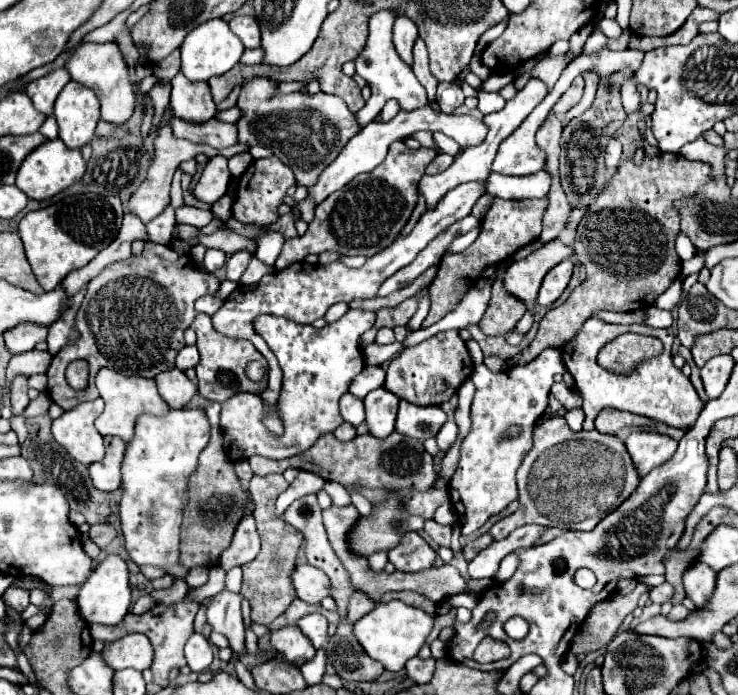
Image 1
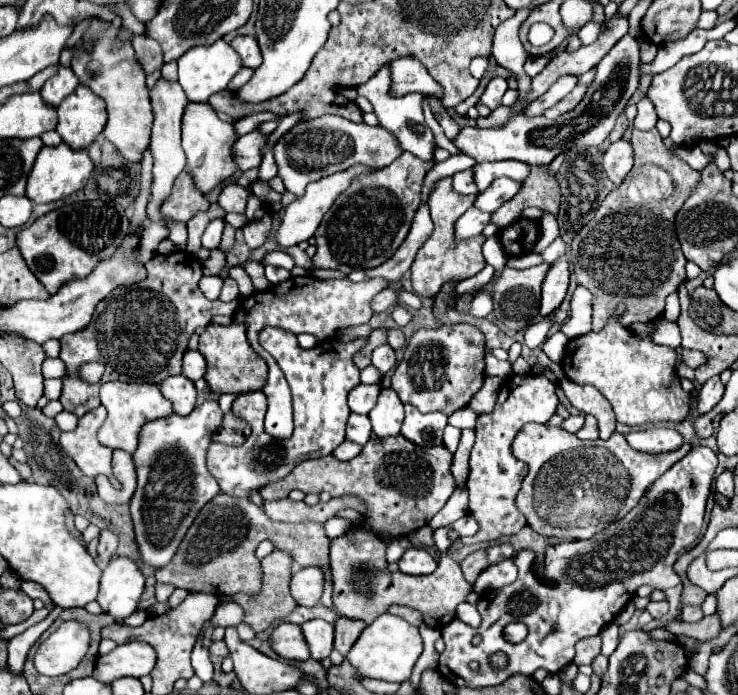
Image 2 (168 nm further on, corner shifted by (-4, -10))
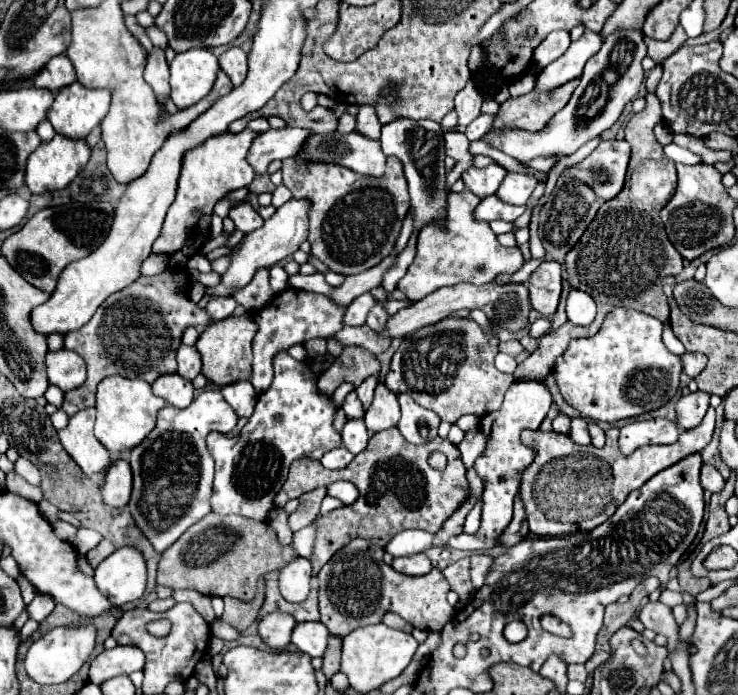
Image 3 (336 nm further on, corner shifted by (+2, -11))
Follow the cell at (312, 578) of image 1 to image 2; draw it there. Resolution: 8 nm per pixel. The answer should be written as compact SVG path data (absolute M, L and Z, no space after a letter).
M310 566L292 574L290 594L300 606L316 606L322 596L322 586L324 586L322 570L316 566Z

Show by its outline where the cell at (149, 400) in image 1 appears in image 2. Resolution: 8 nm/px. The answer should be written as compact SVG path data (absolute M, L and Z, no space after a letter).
M106 382L100 386L100 400L102 406L108 410L104 424L98 430L100 444L112 450L134 452L138 446L140 430L146 422L166 418L172 414L172 402L168 402L156 384L128 384L128 382Z

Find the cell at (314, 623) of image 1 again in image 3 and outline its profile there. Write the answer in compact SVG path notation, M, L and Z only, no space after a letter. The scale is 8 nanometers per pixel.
M320 621L298 623L292 633L292 643L310 657L322 657L328 647L328 629Z

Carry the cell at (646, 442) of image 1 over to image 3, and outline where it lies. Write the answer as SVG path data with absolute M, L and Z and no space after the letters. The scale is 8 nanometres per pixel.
M650 419L624 425L620 429L620 451L624 455L632 453L644 445L670 445L678 441L678 427L668 419Z

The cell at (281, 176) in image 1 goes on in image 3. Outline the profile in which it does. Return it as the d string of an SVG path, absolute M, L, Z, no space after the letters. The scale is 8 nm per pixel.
M258 269L248 285L234 291L234 299L248 311L254 311L256 307L264 307L272 297L274 291L268 283L268 269Z

